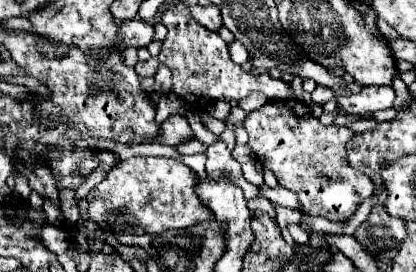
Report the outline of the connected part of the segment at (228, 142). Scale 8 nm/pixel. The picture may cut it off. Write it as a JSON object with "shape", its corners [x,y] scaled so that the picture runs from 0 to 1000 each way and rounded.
{"shape":[[[560,390],[555,426],[546,441],[546,478],[531,500],[531,522],[512,529],[498,544],[498,640],[507,640],[512,654],[536,654],[536,640],[546,640],[546,654],[555,654],[565,669],[565,684],[575,684],[584,699],[589,735],[608,735],[623,721],[623,691],[599,676],[584,640],[579,640],[579,603],[555,574],[555,551],[565,537],[565,493],[560,471],[570,449],[589,441],[589,412],[575,390]]]}

